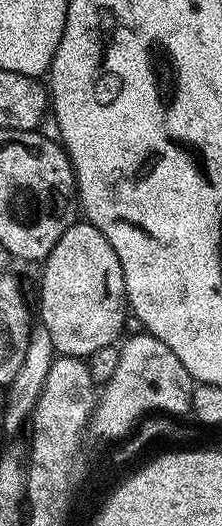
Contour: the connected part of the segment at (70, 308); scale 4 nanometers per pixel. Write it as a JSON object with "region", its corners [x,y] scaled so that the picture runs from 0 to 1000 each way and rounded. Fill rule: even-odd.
{"region":[[[347,420],[306,432],[189,508],[171,606],[225,625],[225,648],[270,675],[392,679],[545,643],[568,597],[550,504],[495,458],[419,424]]]}

